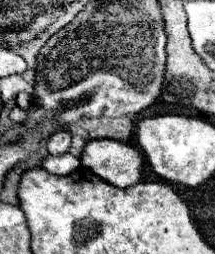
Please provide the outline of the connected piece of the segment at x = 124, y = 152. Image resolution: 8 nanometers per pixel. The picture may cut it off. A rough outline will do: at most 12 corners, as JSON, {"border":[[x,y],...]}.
{"border":[[87,142],[81,164],[117,188],[141,182],[143,152]]}

